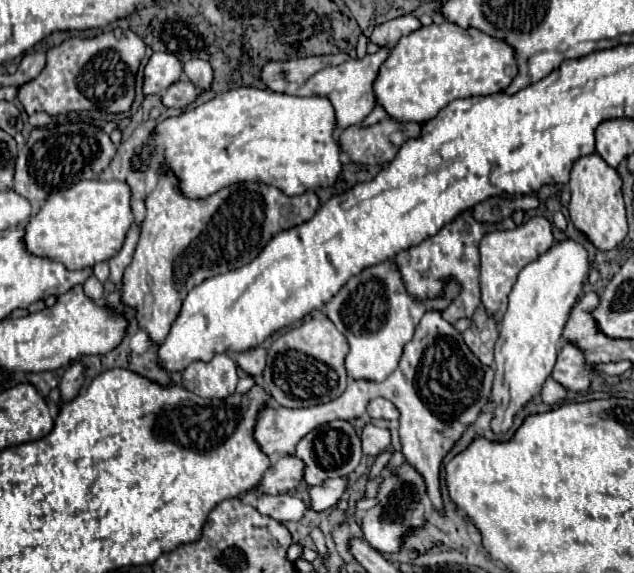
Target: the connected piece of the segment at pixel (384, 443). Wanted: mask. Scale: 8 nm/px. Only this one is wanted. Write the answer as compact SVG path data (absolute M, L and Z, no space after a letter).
M368 423L362 431L362 451L364 455L380 455L382 451L386 451L390 447L390 429L382 429L382 427L374 427L372 423Z

